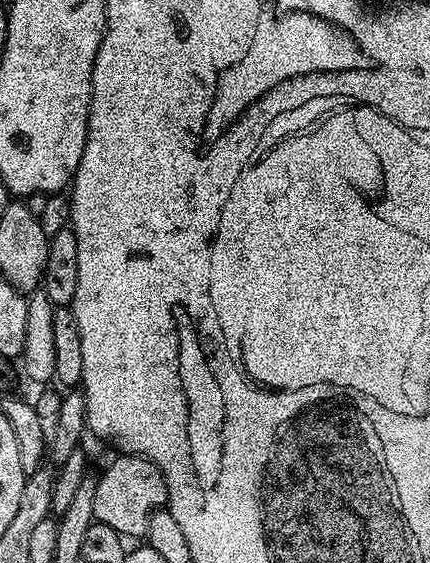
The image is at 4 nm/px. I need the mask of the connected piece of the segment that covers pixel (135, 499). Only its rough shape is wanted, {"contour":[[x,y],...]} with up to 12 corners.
{"contour":[[118,457],[96,480],[95,521],[145,537],[167,507],[164,474]]}

